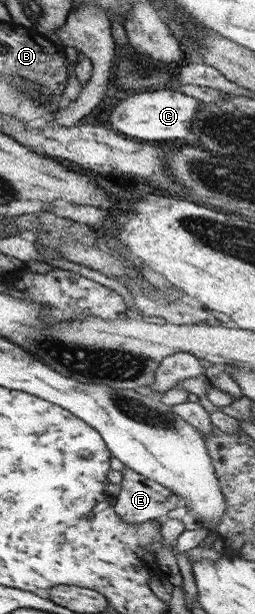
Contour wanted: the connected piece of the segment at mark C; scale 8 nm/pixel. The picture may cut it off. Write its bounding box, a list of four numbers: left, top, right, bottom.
[108,90,199,140]

